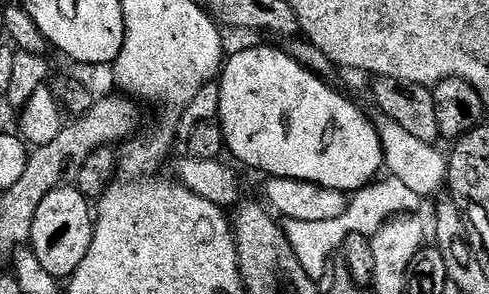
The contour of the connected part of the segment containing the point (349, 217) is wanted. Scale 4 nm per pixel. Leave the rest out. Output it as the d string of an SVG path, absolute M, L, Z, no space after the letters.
M397 177L377 182L365 187L355 200L348 203L346 213L325 222L301 222L299 219L287 220L283 229L297 254L301 266L311 277L318 276L325 268L327 261L351 235L365 234L372 236L391 218L389 216L402 210L405 202L412 201L412 194Z

